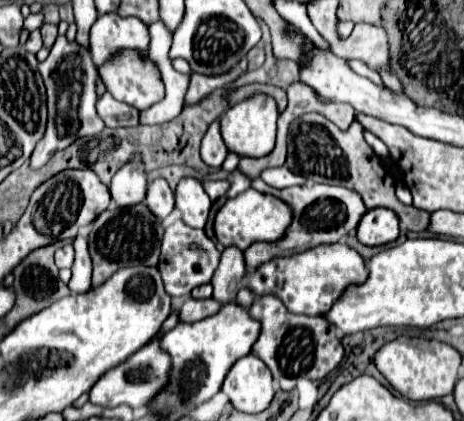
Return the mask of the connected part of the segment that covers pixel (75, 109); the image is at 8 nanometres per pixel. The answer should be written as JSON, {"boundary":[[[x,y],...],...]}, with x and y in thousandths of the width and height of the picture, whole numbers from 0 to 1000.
{"boundary":[[[125,86],[116,114],[108,119],[108,133],[82,157],[82,166],[91,176],[103,228],[103,295],[91,333],[78,342],[69,361],[69,399],[95,394],[116,361],[138,356],[168,328],[203,323],[224,309],[224,285],[207,271],[211,166],[203,162],[194,124],[185,114],[177,114],[164,100],[147,100],[142,86]]]}

